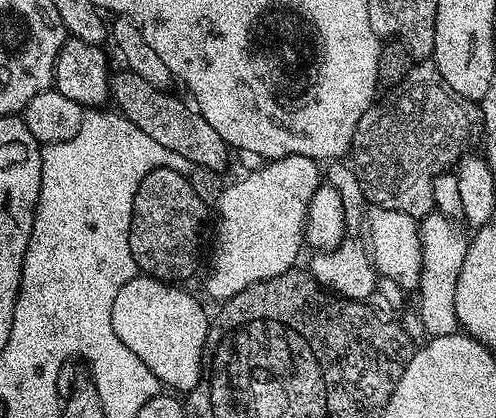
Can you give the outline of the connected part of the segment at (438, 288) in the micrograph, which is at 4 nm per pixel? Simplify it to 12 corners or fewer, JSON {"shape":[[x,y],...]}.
{"shape":[[434,211],[422,218],[420,297],[425,334],[458,330],[455,287],[468,238]]}

